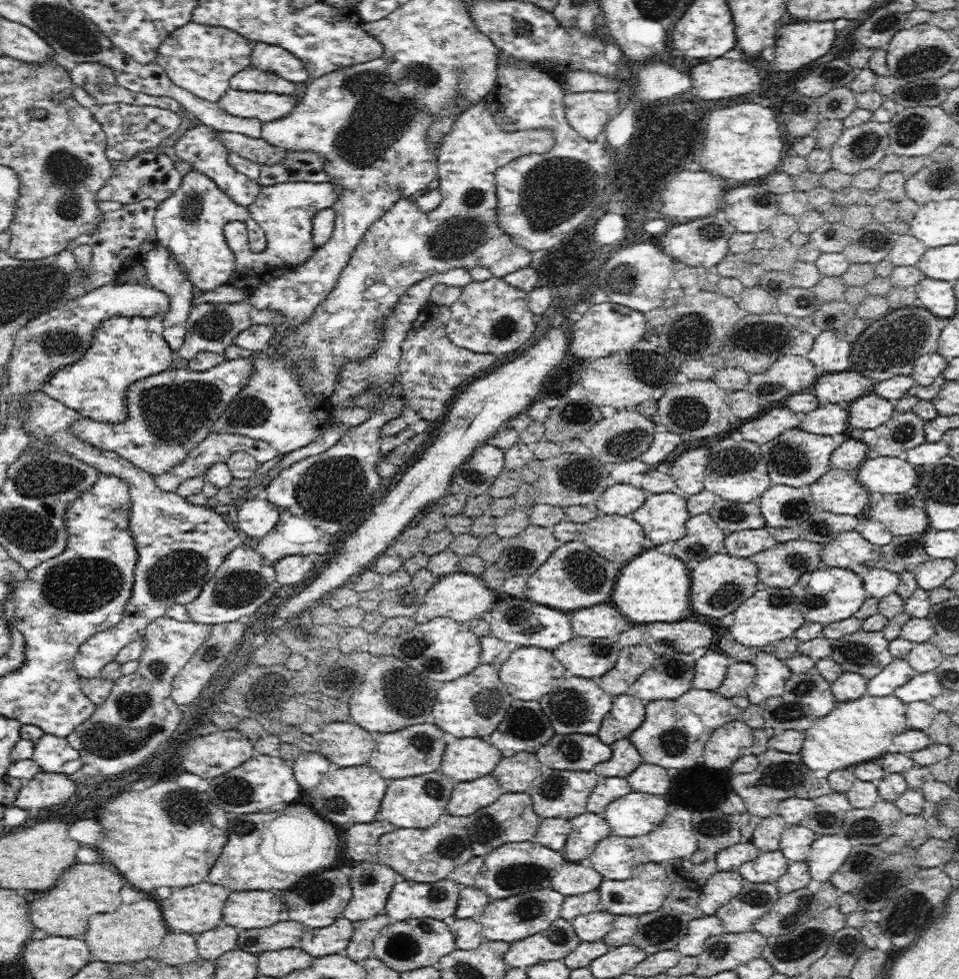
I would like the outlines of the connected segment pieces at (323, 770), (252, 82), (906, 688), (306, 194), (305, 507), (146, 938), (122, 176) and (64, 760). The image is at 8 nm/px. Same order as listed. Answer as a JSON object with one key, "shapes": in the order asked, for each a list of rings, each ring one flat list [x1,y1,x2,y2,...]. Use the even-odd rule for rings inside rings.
{"shapes":[[[301,751,298,760,291,763,294,776,302,790,309,791,326,778,326,774,333,768,326,756,317,752]],[[248,65,229,80,229,88,248,92,276,92,289,95,294,92,295,85,272,72,260,71,256,67]],[[935,671,916,674,907,684,895,691,895,696,906,704,914,701,932,701,941,695,942,686]],[[283,182,274,186,261,187,257,200,250,204,251,217,262,227,265,232,267,245,262,251,250,249,250,243,244,240,226,238,235,254,235,272,231,275,229,285,246,291,246,298,262,284,270,283,274,278,285,276,306,262,314,250,312,242,312,218,316,213,333,207,338,200,338,189,331,182,303,183]],[[396,381,394,390,388,394,374,391,357,394,351,406,373,408,370,418,363,424,350,427,326,452,290,464,267,484,263,495,279,508,280,516,276,526,258,542,255,551,262,554,270,565,284,556,326,554,334,538,348,532,348,524,358,526,360,520,372,512,372,498,382,480,376,471,376,464,382,458,380,428,399,418,403,407,407,406,401,392,392,395,398,388,399,381]],[[140,900,134,904,122,904,118,912,96,914,89,920,86,944,92,958,102,962,129,963,148,956,150,948,162,944,166,934,166,921,154,900]],[[159,147,138,154,131,160,126,160,122,164,118,164,110,180,107,180,106,184,96,192,97,200,99,202,119,202,123,206,138,203,146,199,162,203,176,192,183,179,177,172,175,163,169,156,160,151]],[[44,733,34,744,31,756,42,771,74,774,83,766,78,750,72,748,67,737]]]}

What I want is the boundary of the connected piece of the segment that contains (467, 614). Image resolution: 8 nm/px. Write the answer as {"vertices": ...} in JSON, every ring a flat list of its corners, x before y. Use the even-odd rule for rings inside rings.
{"vertices":[[455,572,437,578,434,586,426,593,425,601,419,606,414,618,418,624,424,624,436,617,450,617,458,623,468,624,473,619,480,618,484,612,491,611,495,602,494,592,480,576]]}

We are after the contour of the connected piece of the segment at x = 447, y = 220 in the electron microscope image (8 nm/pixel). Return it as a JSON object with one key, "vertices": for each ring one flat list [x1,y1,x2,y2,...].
{"vertices":[[480,100,478,104,460,113,436,153,437,180,443,199,440,206,433,212,421,213,414,199,398,200,391,210,373,222,364,233,352,251,350,260,342,270,333,291,313,310,309,319,299,324,281,340,281,354,297,370,301,385,317,398,324,398,324,402,330,404,342,364,364,360,374,355,382,338,380,328,384,326,384,318,392,314,400,296,404,296,408,288,420,280,453,269,470,270,475,266,486,266,493,277,503,278,529,267,532,253,514,243,510,235,498,225,495,173,522,155,550,152,554,146,554,132,550,128,527,129,526,132,502,131,502,127,496,124,488,110,485,100]]}

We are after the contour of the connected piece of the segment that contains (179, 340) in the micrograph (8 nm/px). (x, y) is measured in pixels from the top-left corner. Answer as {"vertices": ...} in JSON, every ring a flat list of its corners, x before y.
{"vertices":[[157,243,154,248,150,248,141,263,144,265,144,268,146,268,150,286,156,290,165,292,169,296,169,309,163,320,163,335,166,341,168,341,172,352,178,352,184,342,188,314,190,314,190,310,193,307,192,300,194,299,194,292,192,292,192,290,194,290,194,285,190,283,190,280,186,277,186,273,182,273,174,257,169,254,160,243]]}

